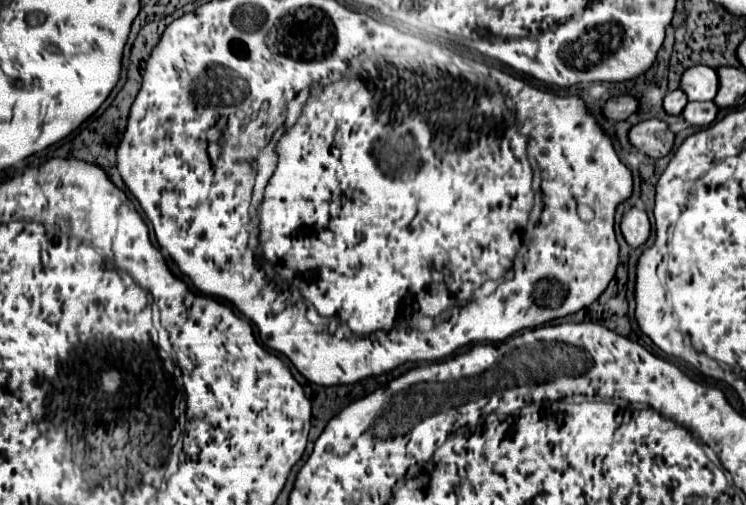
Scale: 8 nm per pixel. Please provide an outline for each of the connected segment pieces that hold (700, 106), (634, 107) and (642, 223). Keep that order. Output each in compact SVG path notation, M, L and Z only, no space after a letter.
M691 102L685 106L683 116L689 124L695 126L709 126L717 118L719 106L713 102Z
M617 96L605 104L605 116L611 120L627 120L639 110L639 100L633 96Z
M637 206L629 208L623 216L621 232L623 232L623 238L627 240L627 244L631 248L643 246L649 240L649 234L651 234L651 224L649 224L647 214L643 210L639 210Z

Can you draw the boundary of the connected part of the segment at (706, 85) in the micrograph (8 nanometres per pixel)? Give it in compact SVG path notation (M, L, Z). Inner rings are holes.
M691 66L681 78L681 90L689 100L713 100L719 90L719 76L715 68Z

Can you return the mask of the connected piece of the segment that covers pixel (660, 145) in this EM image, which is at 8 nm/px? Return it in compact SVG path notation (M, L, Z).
M645 120L631 128L631 144L641 148L651 158L663 158L671 154L675 144L675 132L663 120Z

